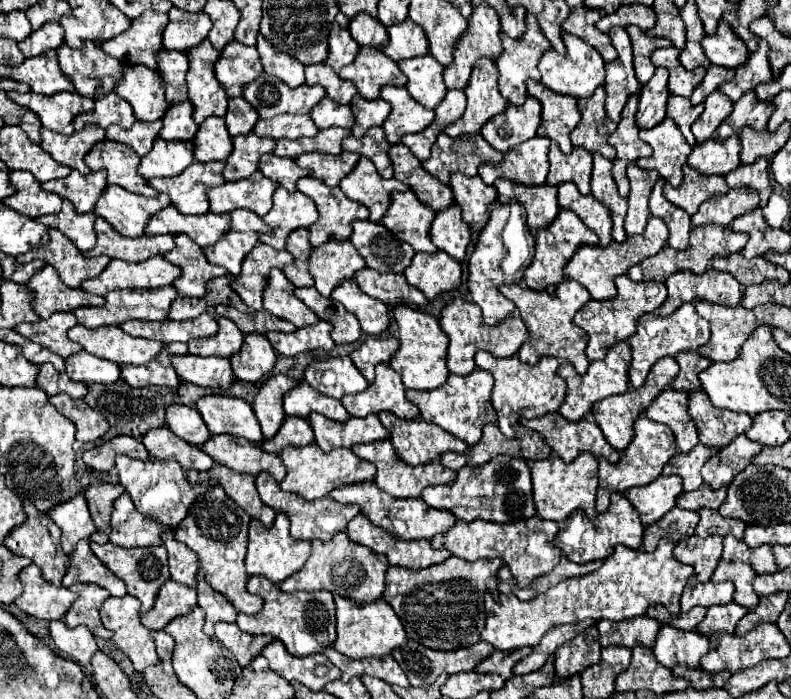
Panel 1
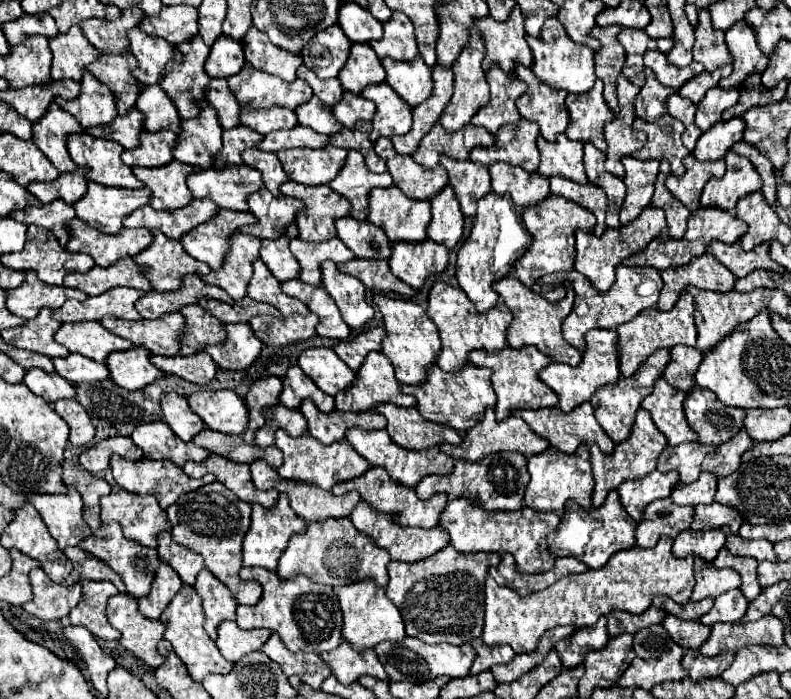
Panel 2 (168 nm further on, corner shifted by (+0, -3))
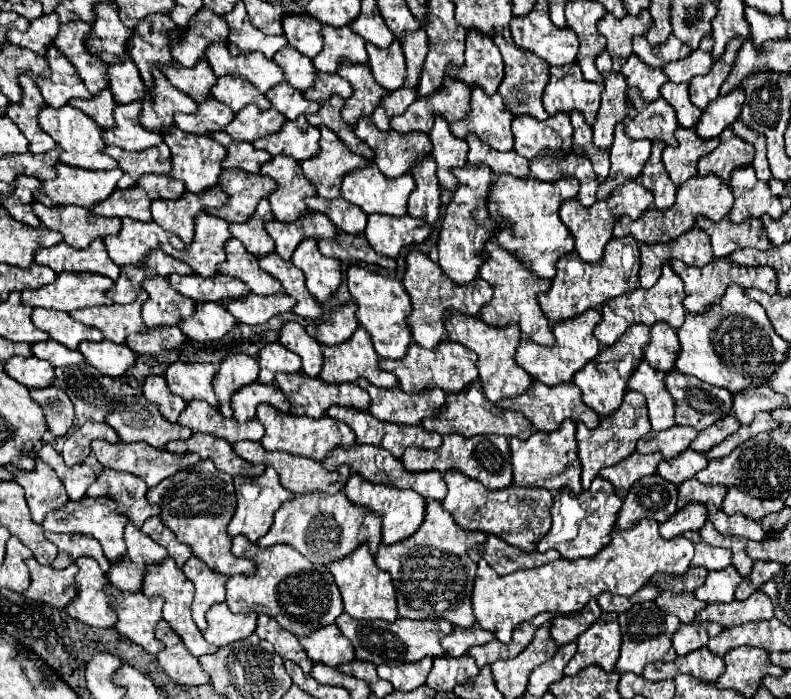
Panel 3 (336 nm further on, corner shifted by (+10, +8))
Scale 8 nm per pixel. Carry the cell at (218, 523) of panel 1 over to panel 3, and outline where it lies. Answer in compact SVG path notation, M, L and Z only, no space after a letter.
M201 460L197 466L179 470L169 480L163 480L159 486L147 492L149 504L161 508L163 524L175 532L177 540L191 546L193 554L201 558L211 570L225 576L251 576L255 564L251 560L241 560L231 554L231 538L227 536L227 524L233 518L237 508L233 478L225 472L219 472L211 460Z

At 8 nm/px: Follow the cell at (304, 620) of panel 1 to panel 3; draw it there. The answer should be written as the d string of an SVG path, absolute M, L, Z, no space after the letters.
M245 536L233 538L231 552L239 558L253 560L257 570L253 576L233 576L227 582L227 606L231 612L257 612L273 616L279 626L297 638L305 638L317 628L329 626L343 612L341 594L333 582L327 566L311 564L305 556L295 552L295 548L277 544L271 548L259 548L249 544Z

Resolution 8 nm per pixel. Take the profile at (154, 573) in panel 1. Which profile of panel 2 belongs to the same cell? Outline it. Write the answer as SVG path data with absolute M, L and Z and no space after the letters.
M103 523L93 535L89 535L87 539L83 539L79 543L79 547L91 555L95 555L97 559L105 561L115 573L119 573L119 577L123 579L123 583L127 585L127 593L133 597L143 597L147 595L147 591L151 589L151 579L155 577L155 571L159 567L159 559L157 559L157 551L155 549L147 549L143 545L139 545L137 541L125 539L121 525L119 523Z

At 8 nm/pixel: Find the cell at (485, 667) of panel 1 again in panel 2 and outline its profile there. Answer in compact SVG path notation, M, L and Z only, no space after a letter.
M473 639L471 645L477 653L471 665L471 675L487 671L491 665L509 663L515 657L515 651L509 645L485 645L481 639Z

